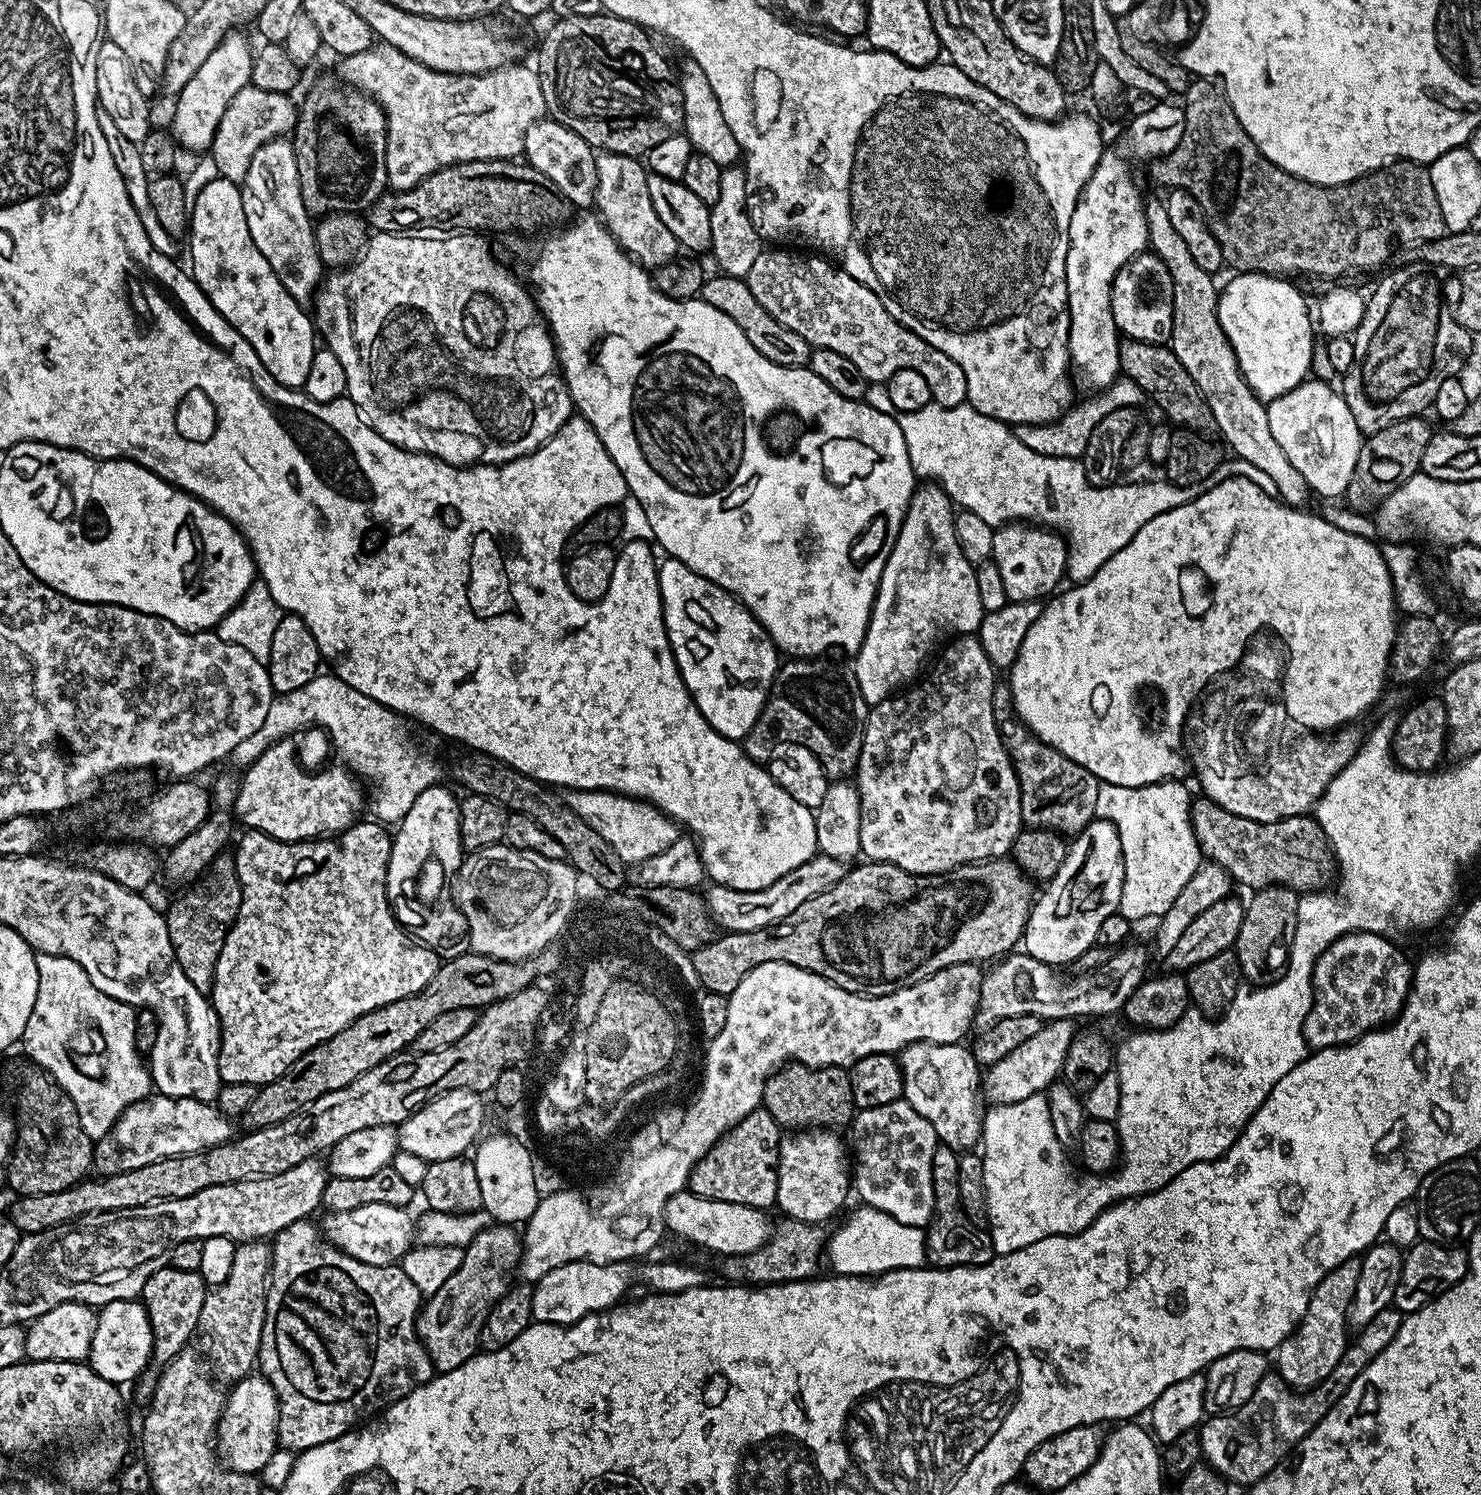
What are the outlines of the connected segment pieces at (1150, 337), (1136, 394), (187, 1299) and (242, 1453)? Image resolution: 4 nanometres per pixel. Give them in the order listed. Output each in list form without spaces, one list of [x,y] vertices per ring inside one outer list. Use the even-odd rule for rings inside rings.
[[[1151,251],[1135,256],[1114,278],[1112,309],[1117,329],[1127,339],[1161,344],[1171,341],[1174,318],[1174,284],[1166,266]]]
[[[1127,378],[1117,379],[1111,388],[1097,391],[1095,394],[1089,396],[1092,397],[1081,408],[1079,406],[1069,408],[1059,420],[1051,424],[1015,425],[1014,431],[1018,442],[1022,442],[1022,446],[1027,446],[1029,450],[1034,450],[1034,454],[1046,454],[1047,456],[1075,460],[1083,457],[1086,450],[1086,442],[1090,438],[1094,426],[1098,426],[1098,422],[1102,422],[1102,418],[1106,418],[1106,414],[1111,414],[1113,410],[1136,408],[1140,406],[1143,400],[1146,400],[1143,389],[1135,381]]]
[[[171,1266],[159,1268],[146,1282],[142,1293],[142,1303],[148,1312],[154,1346],[152,1359],[157,1365],[170,1363],[184,1348],[189,1347],[188,1340],[197,1335],[202,1314],[202,1302],[206,1295],[206,1283],[199,1272],[178,1270]]]
[[[263,1374],[246,1376],[242,1380],[235,1381],[231,1388],[224,1402],[224,1410],[220,1414],[218,1456],[233,1472],[259,1474],[262,1466],[266,1466],[266,1462],[269,1461],[270,1454],[274,1454],[278,1447],[276,1435],[280,1407],[276,1391]]]

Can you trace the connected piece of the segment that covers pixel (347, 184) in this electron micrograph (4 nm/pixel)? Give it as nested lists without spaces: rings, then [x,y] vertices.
[[[343,82],[320,84],[298,108],[296,127],[291,137],[292,147],[296,149],[298,162],[298,182],[302,190],[302,202],[306,210],[316,218],[329,212],[367,213],[368,209],[385,195],[388,188],[386,174],[386,142],[388,123],[380,103],[371,96],[360,92]]]

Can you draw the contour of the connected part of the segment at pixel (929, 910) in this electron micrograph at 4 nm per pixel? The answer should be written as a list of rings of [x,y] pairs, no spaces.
[[[1011,858],[979,860],[977,864],[963,864],[949,872],[926,874],[925,876],[907,872],[893,864],[863,863],[858,865],[853,872],[852,869],[845,871],[843,878],[830,890],[810,898],[810,902],[802,902],[802,906],[798,906],[798,910],[794,910],[794,914],[787,916],[781,924],[774,924],[771,928],[763,928],[753,932],[724,932],[709,944],[703,945],[700,949],[691,953],[694,968],[698,972],[698,978],[700,979],[700,988],[704,992],[713,992],[714,994],[722,994],[729,997],[738,986],[738,982],[742,982],[742,978],[746,978],[746,974],[750,974],[750,970],[754,970],[754,966],[762,966],[762,962],[774,962],[777,960],[778,962],[790,962],[794,966],[810,970],[822,978],[842,986],[842,990],[850,990],[863,996],[885,996],[894,990],[902,990],[906,986],[914,986],[918,982],[938,974],[938,970],[946,970],[946,966],[958,966],[959,964],[983,965],[985,963],[984,960],[992,962],[997,958],[1003,958],[1015,949],[1012,948],[1015,944],[1017,947],[1024,939],[1024,928],[1028,925],[1028,915],[1032,912],[1034,903],[1034,891],[1032,892],[1034,884],[1026,873],[1016,865],[1015,860]]]

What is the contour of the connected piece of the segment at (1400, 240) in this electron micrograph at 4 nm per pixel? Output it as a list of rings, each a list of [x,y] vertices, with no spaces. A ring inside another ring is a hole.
[[[1193,79],[1189,83],[1188,91],[1183,93],[1182,100],[1184,100],[1182,101],[1184,110],[1182,138],[1178,142],[1178,146],[1174,146],[1174,150],[1170,154],[1151,161],[1152,176],[1164,187],[1164,190],[1181,188],[1190,194],[1194,194],[1198,206],[1204,212],[1208,228],[1212,231],[1212,237],[1218,242],[1218,246],[1222,246],[1222,258],[1229,269],[1232,267],[1232,270],[1237,273],[1261,272],[1264,275],[1285,278],[1291,277],[1291,272],[1297,272],[1300,276],[1308,276],[1307,278],[1337,278],[1336,276],[1344,276],[1347,272],[1356,272],[1359,268],[1381,267],[1380,269],[1383,269],[1385,267],[1383,264],[1392,256],[1392,248],[1398,247],[1399,244],[1415,246],[1444,236],[1446,229],[1442,218],[1442,206],[1438,206],[1438,194],[1434,194],[1434,182],[1430,182],[1430,174],[1425,165],[1416,164],[1412,160],[1395,160],[1393,164],[1379,168],[1377,172],[1369,172],[1367,176],[1358,178],[1349,184],[1318,186],[1297,176],[1286,174],[1286,170],[1274,166],[1274,162],[1270,162],[1270,158],[1266,158],[1262,154],[1262,150],[1258,150],[1258,146],[1254,146],[1250,134],[1246,134],[1246,130],[1242,130],[1242,126],[1230,106],[1230,102],[1226,98],[1223,87],[1215,79]]]

